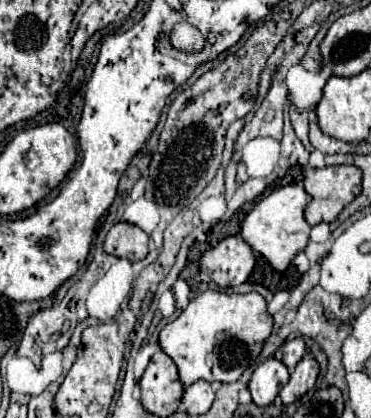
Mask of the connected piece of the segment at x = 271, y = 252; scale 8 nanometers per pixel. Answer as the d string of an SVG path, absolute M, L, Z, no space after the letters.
M288 184L272 190L268 196L260 198L256 206L248 212L248 216L242 222L242 238L258 250L274 270L284 272L294 256L302 252L310 238L310 224L304 220L304 208L312 198L306 194L302 184Z

